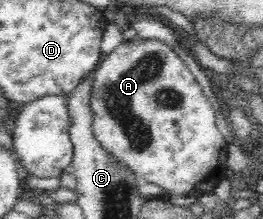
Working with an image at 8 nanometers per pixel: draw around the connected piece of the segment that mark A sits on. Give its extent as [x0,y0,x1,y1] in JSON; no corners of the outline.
[90,36,227,197]

